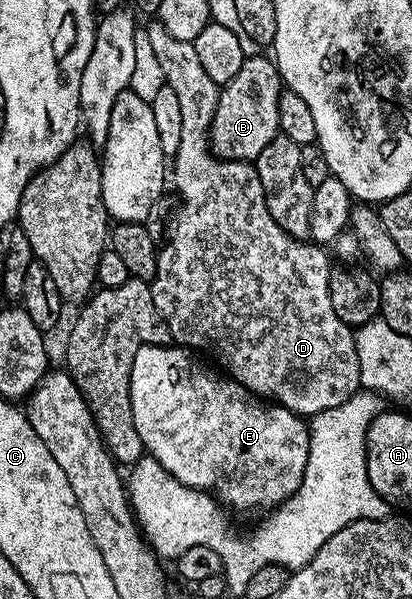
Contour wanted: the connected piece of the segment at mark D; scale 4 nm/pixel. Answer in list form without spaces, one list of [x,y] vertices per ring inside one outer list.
[[[158,21],[148,23],[151,24],[146,24],[145,30],[149,37],[149,45],[153,45],[157,65],[161,65],[166,90],[177,93],[177,102],[181,104],[181,145],[173,156],[176,187],[174,190],[181,200],[181,206],[174,216],[173,230],[170,232],[169,241],[164,242],[159,251],[157,273],[149,283],[155,308],[159,310],[161,317],[167,323],[167,328],[171,331],[172,340],[176,344],[188,349],[198,349],[200,352],[208,351],[216,359],[214,362],[226,374],[236,379],[241,386],[249,389],[255,395],[272,403],[279,403],[285,409],[292,411],[293,414],[304,417],[316,415],[325,409],[333,409],[360,390],[355,331],[348,327],[345,321],[341,321],[341,317],[337,317],[337,313],[333,313],[333,301],[329,301],[329,277],[333,270],[333,263],[327,260],[327,255],[323,252],[326,250],[322,246],[311,241],[292,239],[281,229],[281,225],[277,225],[277,221],[273,221],[273,217],[269,217],[269,209],[265,205],[265,189],[261,189],[261,177],[257,177],[255,168],[250,162],[238,159],[216,159],[211,154],[209,136],[211,134],[213,113],[217,109],[217,101],[219,100],[220,84],[213,82],[206,75],[205,69],[201,66],[201,60],[197,57],[197,49],[194,43],[177,41],[177,37],[169,37],[169,33],[165,33],[165,29]]]

